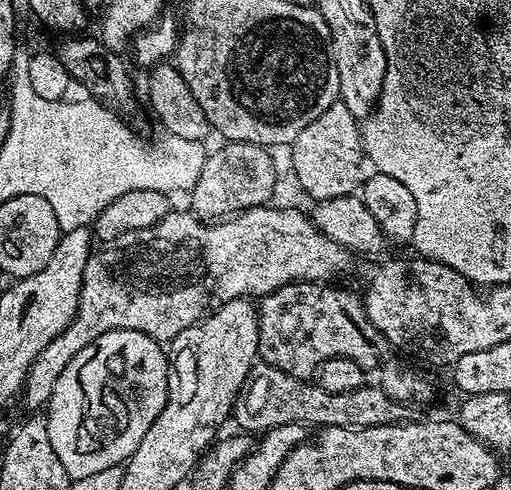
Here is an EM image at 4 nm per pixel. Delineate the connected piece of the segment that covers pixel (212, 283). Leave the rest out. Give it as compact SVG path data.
M266 204L234 214L232 218L210 222L192 212L171 212L163 216L159 224L151 224L151 228L143 228L139 232L121 234L114 242L102 245L90 255L83 272L77 314L69 327L55 336L43 352L39 352L35 364L31 364L25 377L23 399L27 405L33 406L29 408L44 407L63 368L67 368L73 357L101 334L112 330L134 330L165 344L179 336L183 328L191 328L236 298L260 300L292 282L332 283L337 280L333 278L348 272L353 258L350 251L335 244L335 240L328 238L313 221L306 215L304 218L297 210L276 210L273 204Z

